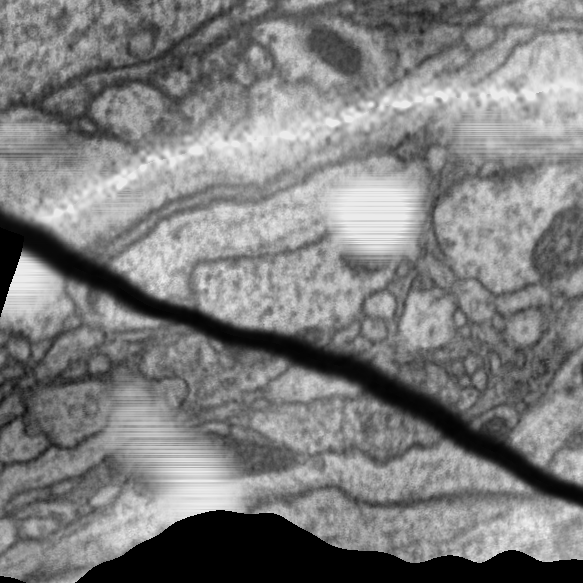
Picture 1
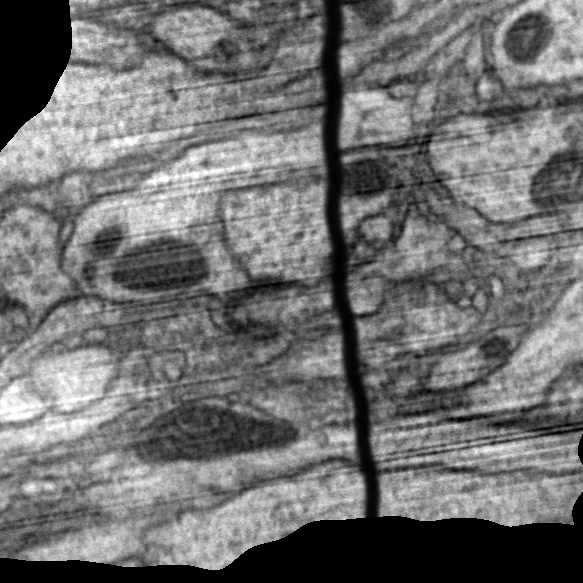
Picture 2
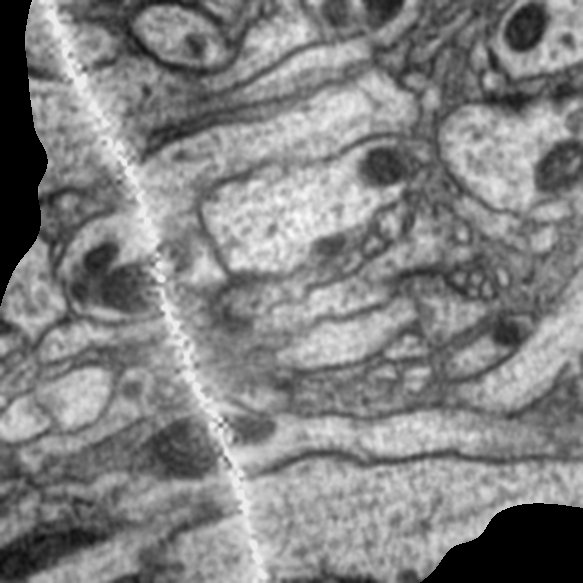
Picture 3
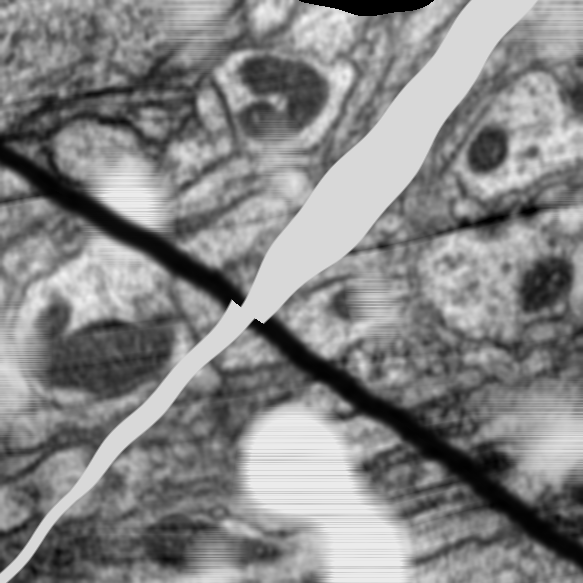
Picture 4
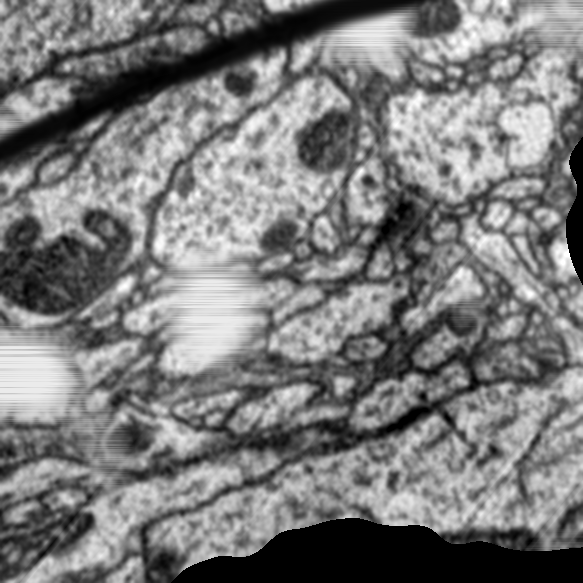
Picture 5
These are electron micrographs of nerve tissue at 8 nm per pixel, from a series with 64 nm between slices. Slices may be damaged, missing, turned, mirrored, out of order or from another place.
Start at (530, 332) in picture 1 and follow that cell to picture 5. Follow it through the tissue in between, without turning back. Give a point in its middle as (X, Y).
(498, 211)

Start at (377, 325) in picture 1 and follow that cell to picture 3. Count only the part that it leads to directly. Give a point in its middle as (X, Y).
(373, 245)

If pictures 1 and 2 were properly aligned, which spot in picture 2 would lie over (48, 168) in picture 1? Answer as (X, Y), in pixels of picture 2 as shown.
(107, 74)

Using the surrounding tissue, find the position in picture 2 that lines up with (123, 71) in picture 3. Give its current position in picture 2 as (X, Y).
(149, 75)

